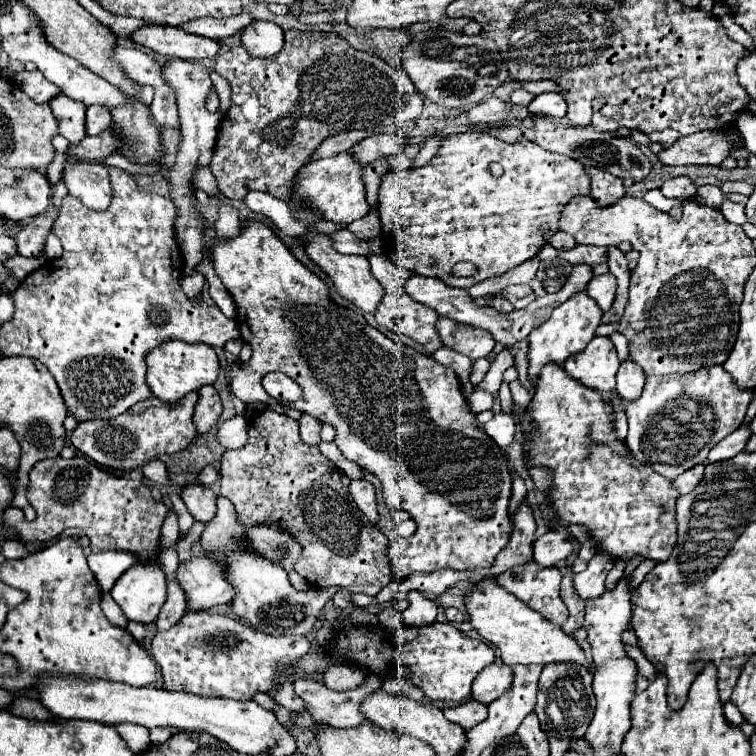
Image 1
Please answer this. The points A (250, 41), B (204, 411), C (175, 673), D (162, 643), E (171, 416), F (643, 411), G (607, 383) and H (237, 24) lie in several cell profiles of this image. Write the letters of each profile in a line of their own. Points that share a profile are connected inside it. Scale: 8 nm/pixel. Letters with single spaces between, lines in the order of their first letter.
A
B
C D
E
F
G
H

